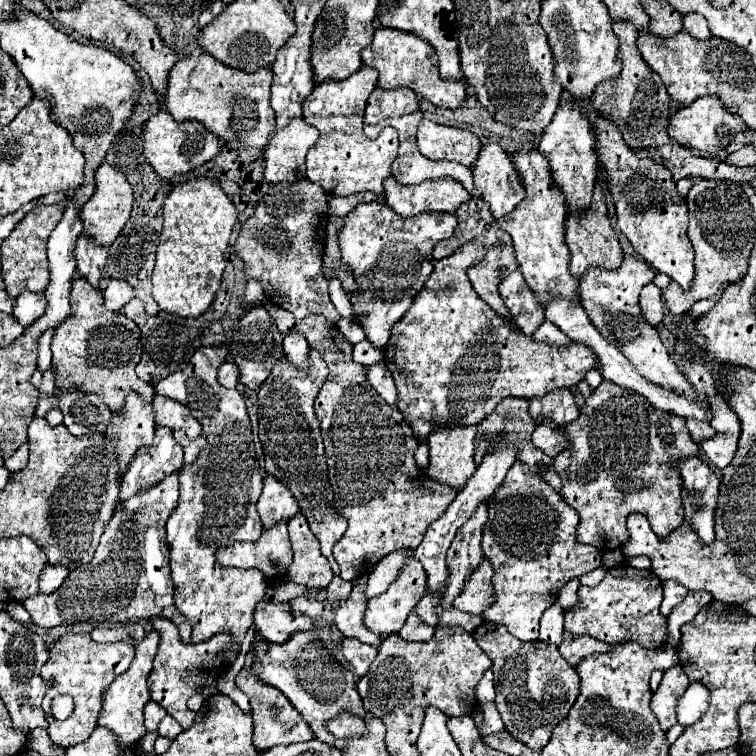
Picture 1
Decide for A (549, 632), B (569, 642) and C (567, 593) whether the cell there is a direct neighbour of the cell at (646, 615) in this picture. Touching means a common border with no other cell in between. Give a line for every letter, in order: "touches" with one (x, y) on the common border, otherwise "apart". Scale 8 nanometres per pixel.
A: touches (563, 620)
B: touches (588, 636)
C: touches (577, 599)

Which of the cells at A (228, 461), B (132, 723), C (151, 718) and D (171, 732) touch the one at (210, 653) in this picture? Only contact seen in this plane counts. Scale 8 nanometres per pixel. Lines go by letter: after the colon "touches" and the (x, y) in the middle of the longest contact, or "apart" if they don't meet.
A: touches (221, 652)
B: touches (152, 662)
C: touches (160, 705)
D: touches (176, 720)

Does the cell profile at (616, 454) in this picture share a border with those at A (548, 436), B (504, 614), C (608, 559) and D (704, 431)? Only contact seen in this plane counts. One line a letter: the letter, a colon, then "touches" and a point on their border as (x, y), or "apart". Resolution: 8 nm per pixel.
A: touches (568, 442)
B: touches (577, 524)
C: touches (611, 549)
D: touches (689, 433)

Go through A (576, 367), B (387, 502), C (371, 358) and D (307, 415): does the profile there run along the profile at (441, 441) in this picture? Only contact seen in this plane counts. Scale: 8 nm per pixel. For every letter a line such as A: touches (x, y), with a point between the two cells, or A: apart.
A: touches (449, 426)
B: touches (439, 481)
C: apart
D: apart

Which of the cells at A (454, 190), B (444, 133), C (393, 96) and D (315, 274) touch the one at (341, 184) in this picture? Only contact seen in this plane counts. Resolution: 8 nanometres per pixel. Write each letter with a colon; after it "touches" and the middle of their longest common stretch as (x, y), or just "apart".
A: touches (382, 183)
B: apart
C: touches (366, 103)
D: touches (319, 185)

